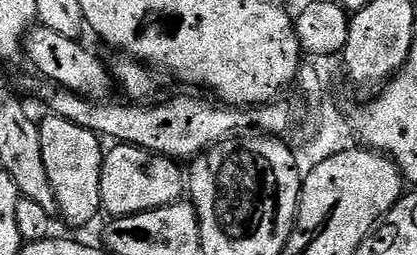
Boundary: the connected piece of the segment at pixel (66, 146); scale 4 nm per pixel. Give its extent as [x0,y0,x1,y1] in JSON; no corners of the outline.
[39,115,106,228]

